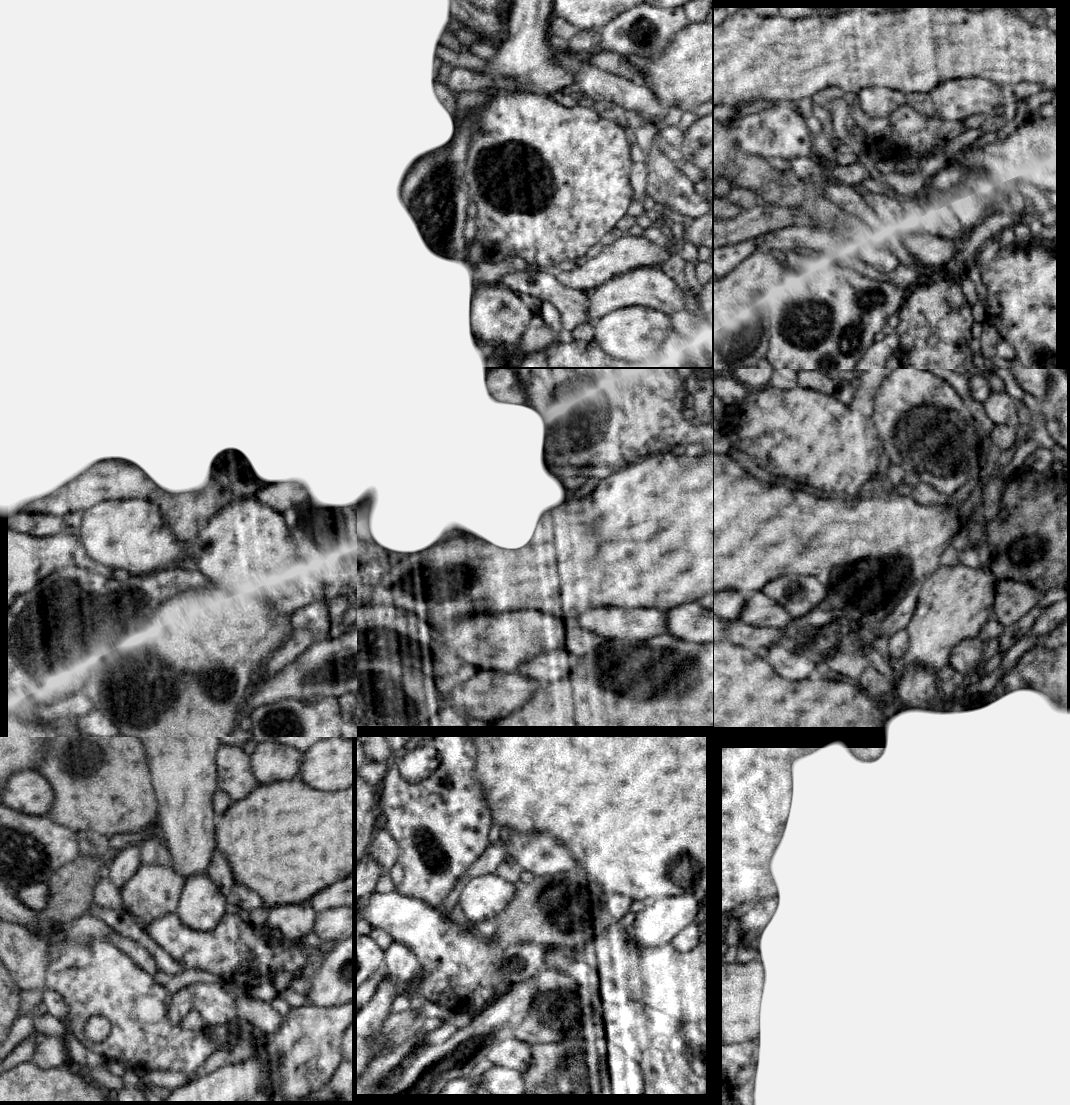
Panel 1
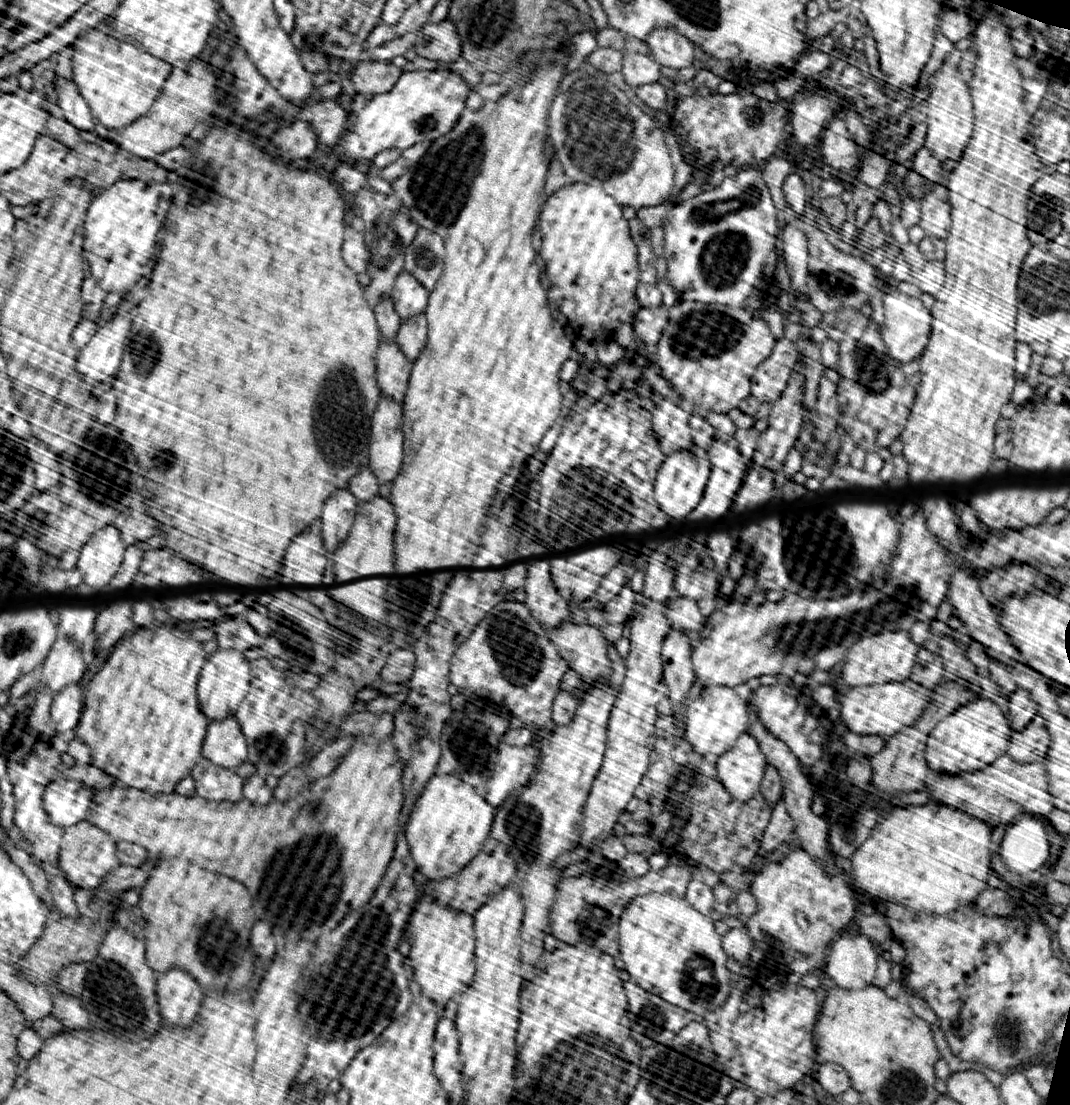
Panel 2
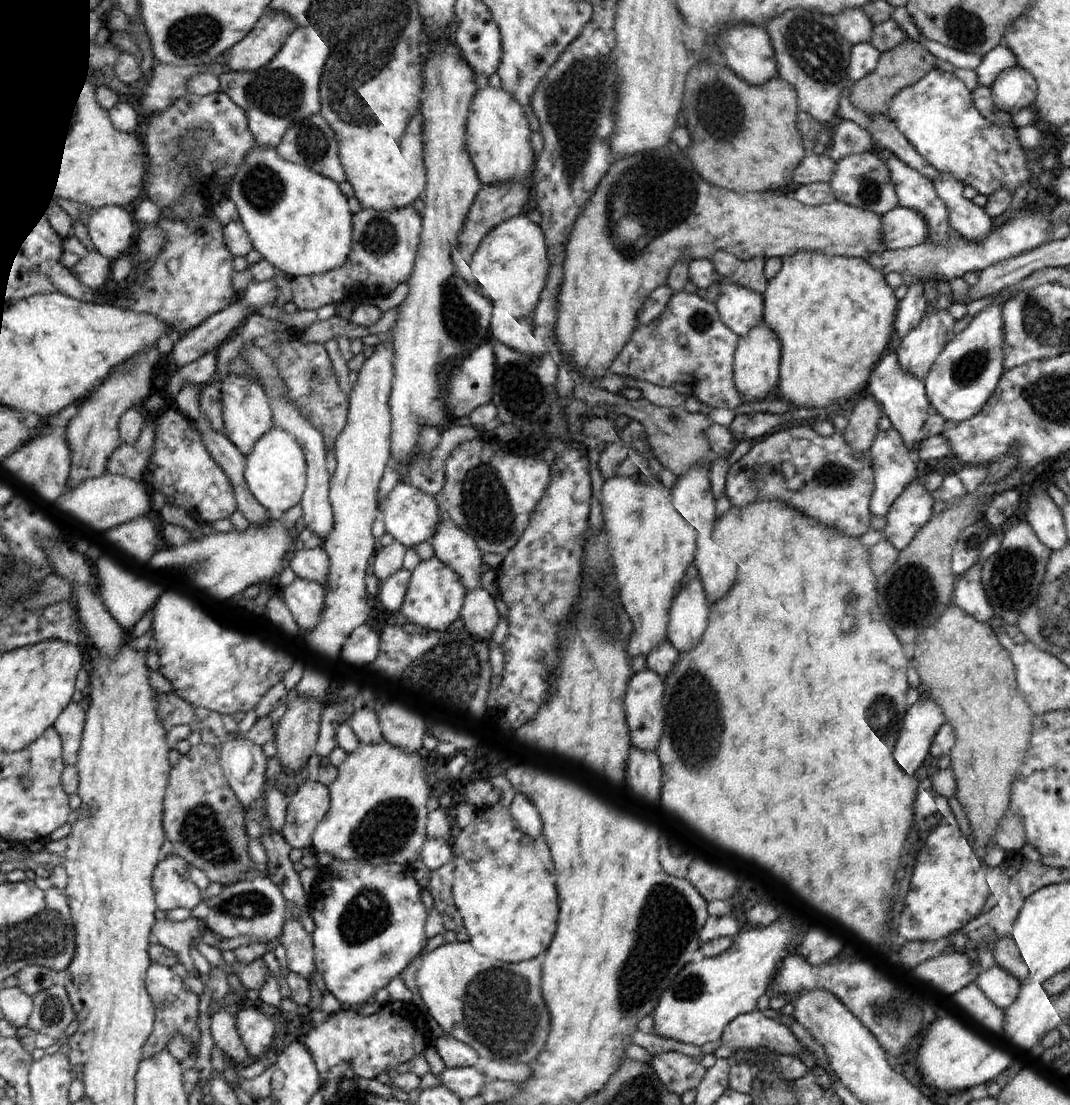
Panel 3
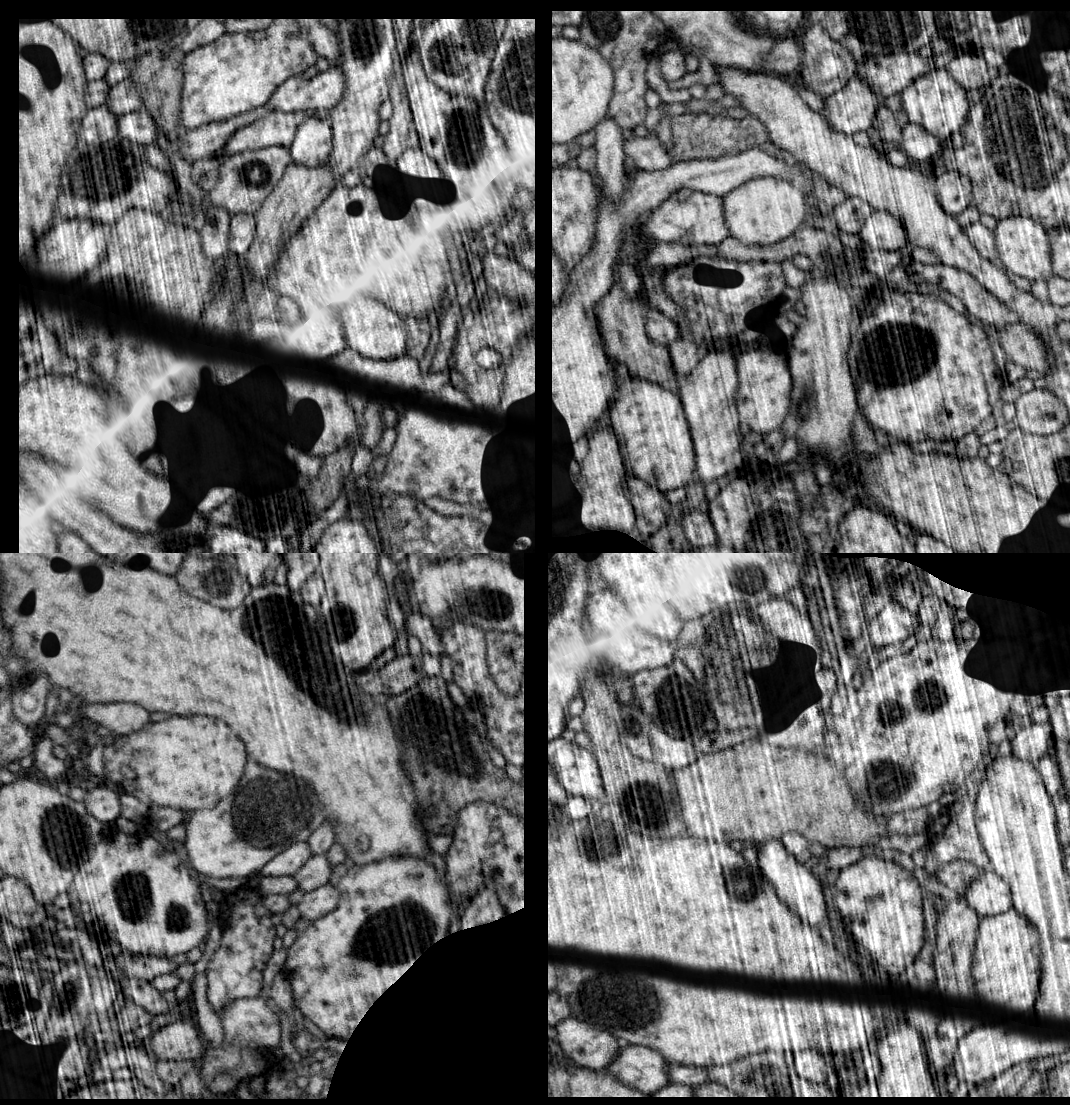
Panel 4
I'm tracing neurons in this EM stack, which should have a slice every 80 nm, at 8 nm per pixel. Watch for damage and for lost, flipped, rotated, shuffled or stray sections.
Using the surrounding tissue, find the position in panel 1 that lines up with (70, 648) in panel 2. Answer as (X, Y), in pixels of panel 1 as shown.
(342, 920)

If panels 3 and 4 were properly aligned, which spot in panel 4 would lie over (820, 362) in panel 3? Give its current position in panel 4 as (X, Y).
(411, 271)

